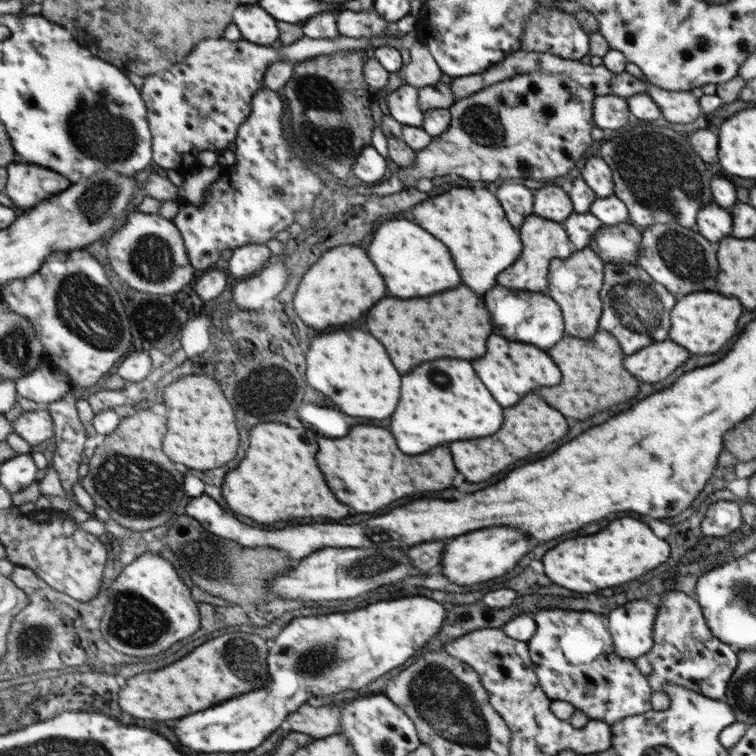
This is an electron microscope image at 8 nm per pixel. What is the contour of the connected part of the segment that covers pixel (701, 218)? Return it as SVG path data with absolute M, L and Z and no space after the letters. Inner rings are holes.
M708 204L708 206L702 208L702 212L698 212L696 230L706 240L718 242L718 240L730 236L730 232L732 232L732 216L724 208L720 208L716 204Z

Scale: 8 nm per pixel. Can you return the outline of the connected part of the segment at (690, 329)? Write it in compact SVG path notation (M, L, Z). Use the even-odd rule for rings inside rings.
M694 292L676 302L672 310L670 340L684 346L692 354L714 354L736 334L736 324L742 314L740 300L720 296L718 292Z

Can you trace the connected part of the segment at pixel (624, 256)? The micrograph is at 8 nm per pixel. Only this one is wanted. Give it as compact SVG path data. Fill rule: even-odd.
M631 222L615 225L610 228L608 225L600 227L592 237L590 248L601 256L605 263L614 264L637 264L640 250L642 230Z

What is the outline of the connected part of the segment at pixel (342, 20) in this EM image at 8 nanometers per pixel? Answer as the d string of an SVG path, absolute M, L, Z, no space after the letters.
M374 8L360 12L340 10L336 15L339 33L350 38L380 37L389 27L389 22Z

